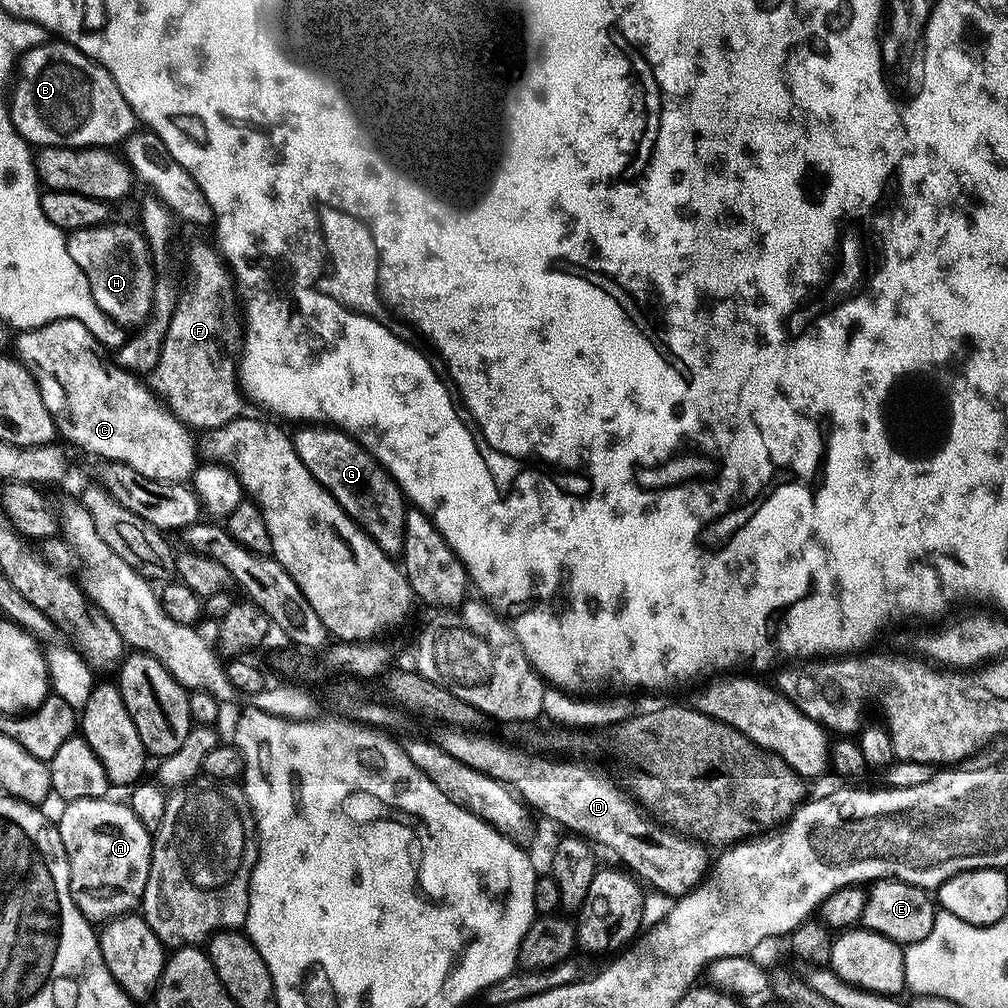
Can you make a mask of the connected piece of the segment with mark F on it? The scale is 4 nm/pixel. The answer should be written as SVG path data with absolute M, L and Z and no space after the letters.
M200 240L188 248L186 256L186 279L182 284L180 301L174 310L174 318L170 318L170 326L162 342L162 354L158 358L158 366L150 374L150 387L161 400L167 404L182 423L189 429L207 430L221 428L231 420L241 419L240 412L246 405L240 386L240 364L245 347L246 324L243 319L236 320L238 312L238 285L232 269L224 259L215 243L207 244Z

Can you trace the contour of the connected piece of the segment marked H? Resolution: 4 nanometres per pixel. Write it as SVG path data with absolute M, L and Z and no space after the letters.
M109 222L93 228L83 228L67 233L70 258L78 262L82 274L86 274L86 282L90 286L90 294L94 294L94 302L98 310L102 310L108 319L114 321L125 330L136 330L152 313L156 267L152 264L152 250L139 227L128 224Z

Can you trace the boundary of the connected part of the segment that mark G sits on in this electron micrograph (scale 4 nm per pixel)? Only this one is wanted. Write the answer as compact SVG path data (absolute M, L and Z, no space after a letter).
M300 426L297 428L300 429L298 429L296 433L293 431L290 437L292 439L294 450L298 454L298 458L302 458L302 466L306 466L306 470L310 470L310 474L314 474L314 478L317 482L322 485L323 488L334 497L334 499L336 499L338 506L342 506L344 513L347 514L347 516L351 518L352 521L354 521L357 526L359 526L359 528L382 549L382 551L389 554L403 553L404 535L406 534L406 514L408 513L408 508L406 507L406 497L404 493L401 492L400 487L396 485L395 478L393 478L391 474L389 474L388 471L386 471L384 467L382 467L382 465L380 465L379 462L377 462L377 460L375 460L374 457L358 443L358 441L356 441L355 438L348 435L347 432L335 426Z

